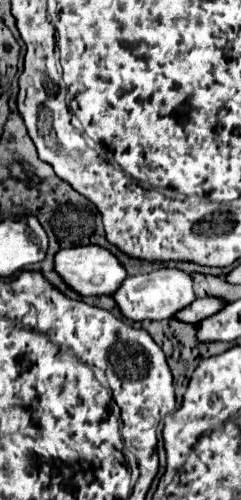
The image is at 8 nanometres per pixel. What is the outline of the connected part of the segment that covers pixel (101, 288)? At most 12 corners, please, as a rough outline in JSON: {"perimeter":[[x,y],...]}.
{"perimeter":[[101,246],[59,250],[53,270],[79,296],[111,294],[125,280]]}

